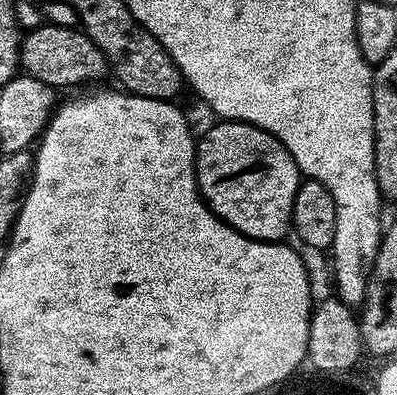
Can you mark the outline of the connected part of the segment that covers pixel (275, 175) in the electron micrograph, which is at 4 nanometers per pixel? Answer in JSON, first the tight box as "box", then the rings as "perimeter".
{"box":[196,121,302,243],"perimeter":[[[216,121],[216,124],[205,133],[204,136],[199,136],[196,145],[196,183],[200,186],[200,193],[208,208],[215,213],[223,223],[229,223],[234,229],[238,229],[238,233],[242,233],[251,239],[258,241],[266,241],[274,243],[285,238],[284,234],[289,234],[292,226],[292,206],[294,205],[294,197],[296,190],[300,188],[302,176],[298,165],[294,161],[294,157],[290,157],[290,153],[282,146],[279,141],[270,133],[266,133],[262,129],[258,129],[249,123],[238,123],[235,121]]]}

